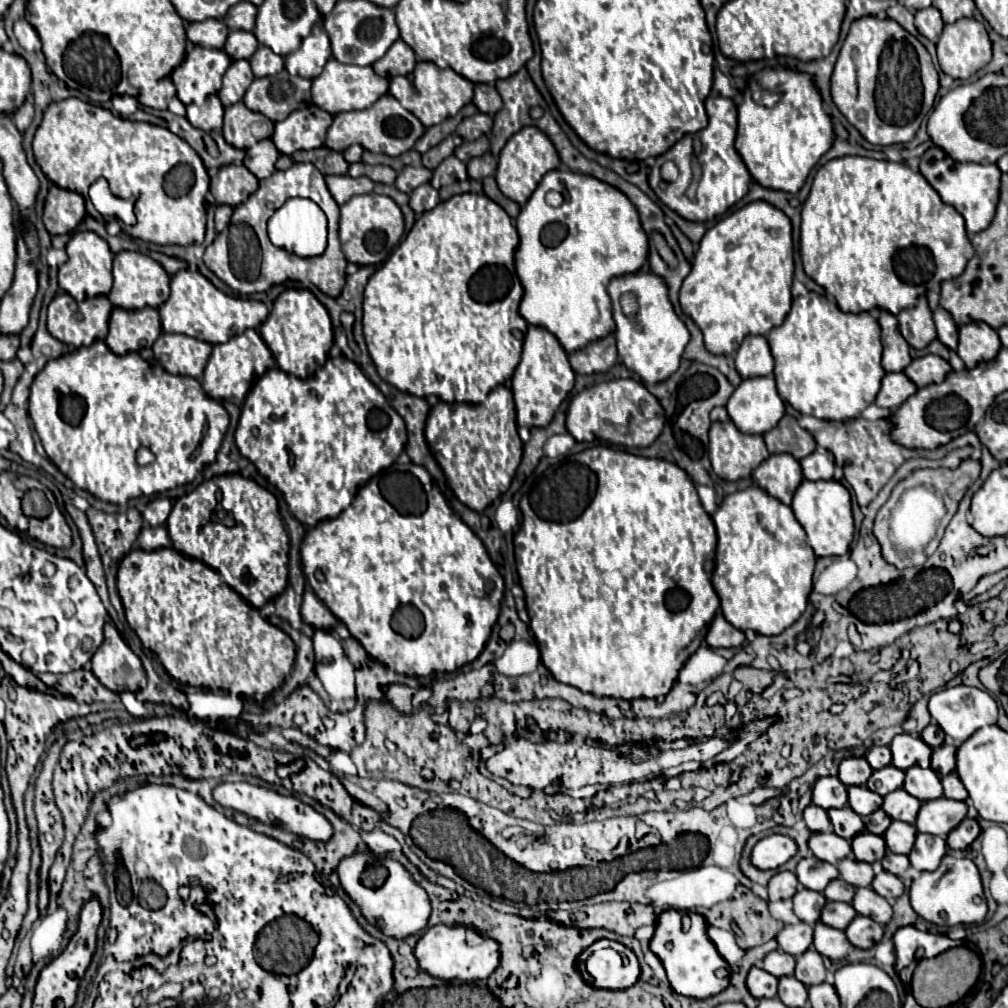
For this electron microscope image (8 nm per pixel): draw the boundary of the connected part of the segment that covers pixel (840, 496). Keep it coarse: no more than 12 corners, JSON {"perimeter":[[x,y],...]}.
{"perimeter":[[803,480],[791,508],[817,556],[853,540],[851,494],[837,480]]}

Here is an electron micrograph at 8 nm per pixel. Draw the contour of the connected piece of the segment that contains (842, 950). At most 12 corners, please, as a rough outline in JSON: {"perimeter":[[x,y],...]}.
{"perimeter":[[815,924],[813,946],[829,960],[851,950],[845,932]]}

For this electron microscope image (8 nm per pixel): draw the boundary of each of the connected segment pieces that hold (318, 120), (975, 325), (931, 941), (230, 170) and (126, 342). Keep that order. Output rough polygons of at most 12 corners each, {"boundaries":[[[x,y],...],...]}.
{"boundaries":[[[319,106],[291,112],[271,140],[281,154],[325,144],[333,116]],[[985,322],[959,328],[957,354],[969,370],[993,360],[999,336]],[[903,926],[893,934],[895,972],[903,982],[921,958],[962,941]],[[221,166],[211,178],[219,204],[237,206],[259,186],[245,166]],[[115,308],[105,344],[141,352],[161,334],[157,308]]]}

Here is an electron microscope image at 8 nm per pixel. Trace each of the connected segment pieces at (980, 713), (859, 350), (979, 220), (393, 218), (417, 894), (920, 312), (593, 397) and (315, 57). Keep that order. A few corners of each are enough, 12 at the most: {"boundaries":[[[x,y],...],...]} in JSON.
{"boundaries":[[[961,686],[929,698],[931,718],[957,742],[997,722],[987,692]],[[827,296],[769,332],[777,392],[843,422],[875,402],[879,322]],[[933,146],[921,174],[977,234],[993,220],[1001,170]],[[353,196],[341,206],[345,258],[381,264],[403,236],[389,196]],[[353,852],[337,868],[343,890],[389,936],[427,926],[431,904],[405,866],[383,860],[381,888],[359,876],[371,852]],[[925,296],[897,314],[909,346],[925,348],[937,338]],[[637,380],[583,388],[569,404],[577,442],[649,446],[659,400]],[[323,18],[293,54],[289,74],[313,80],[333,52]]]}

